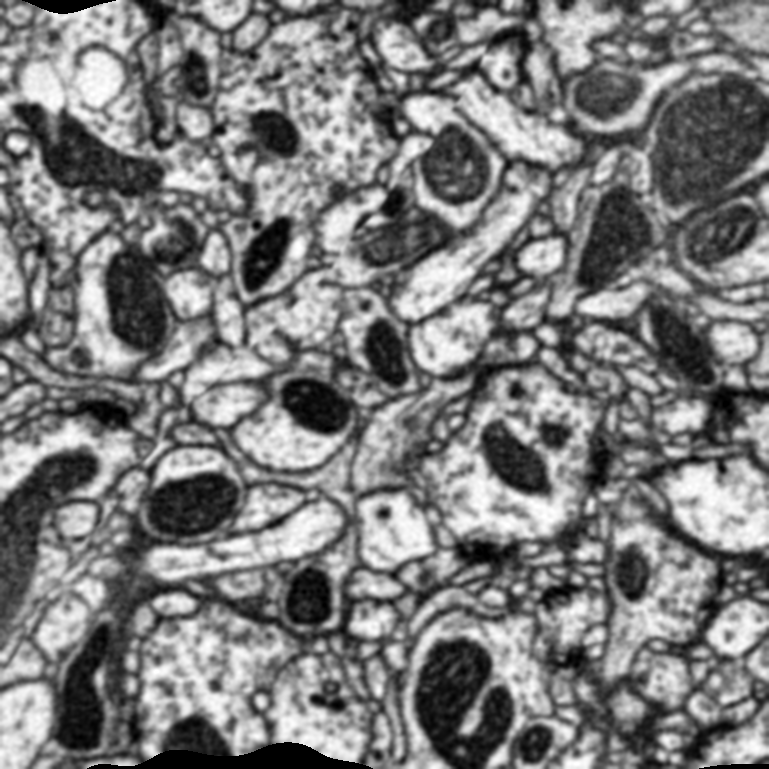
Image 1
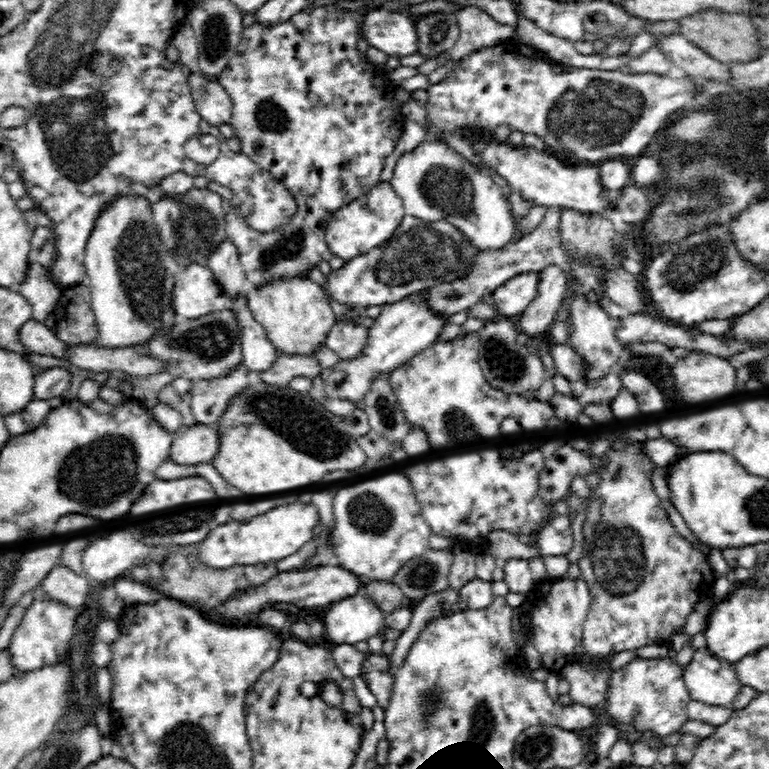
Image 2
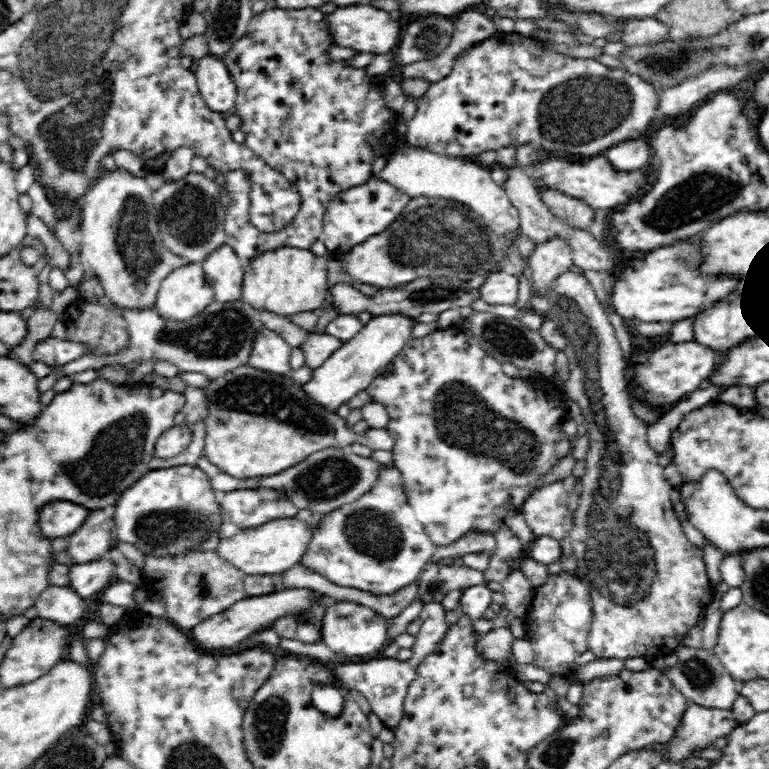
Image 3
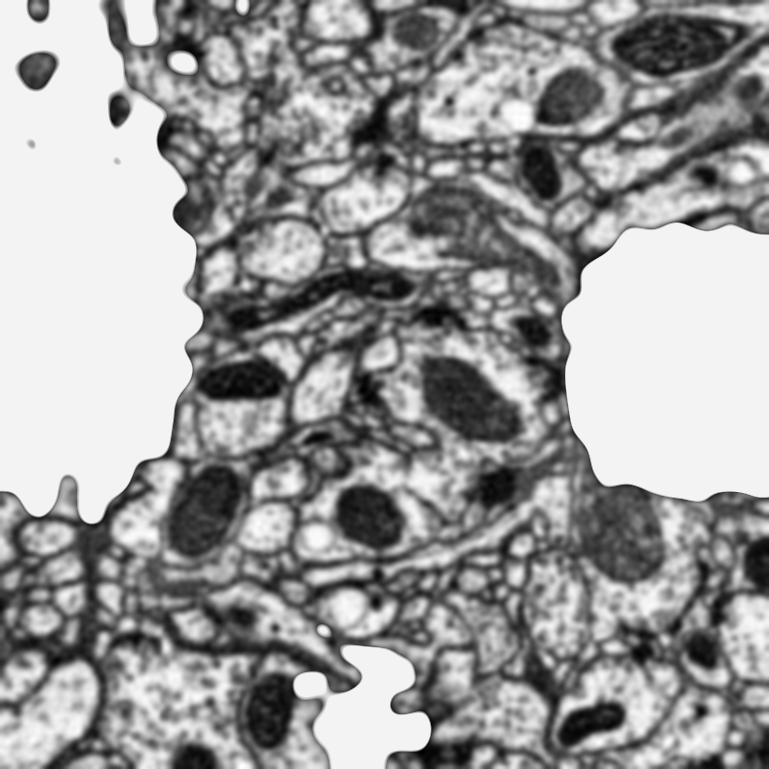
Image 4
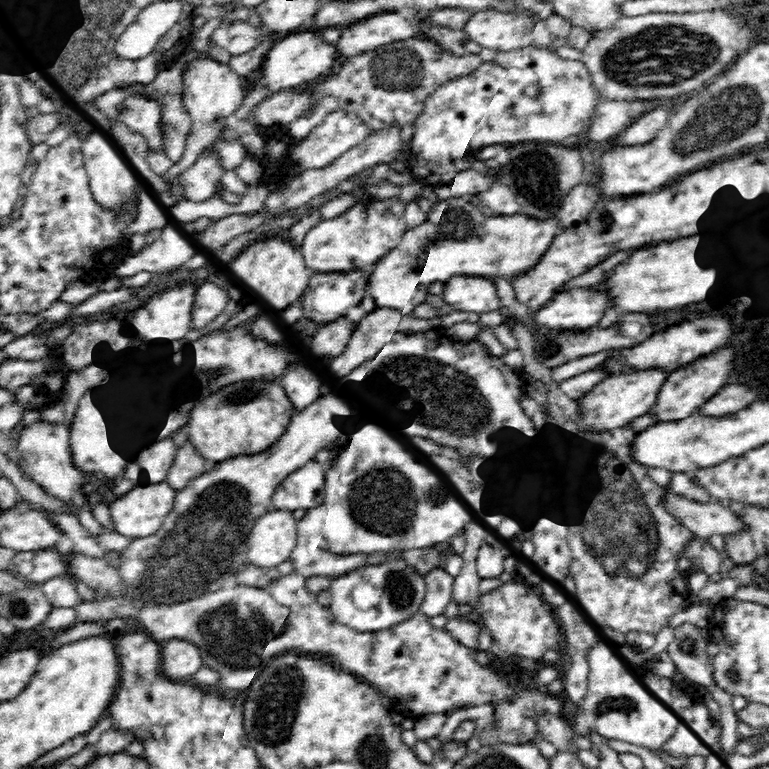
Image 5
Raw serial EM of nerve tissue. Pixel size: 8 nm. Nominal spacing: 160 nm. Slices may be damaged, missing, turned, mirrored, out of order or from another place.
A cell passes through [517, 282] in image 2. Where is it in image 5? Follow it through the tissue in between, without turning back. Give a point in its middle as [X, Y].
[471, 294]

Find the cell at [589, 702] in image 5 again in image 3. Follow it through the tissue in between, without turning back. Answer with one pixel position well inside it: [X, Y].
[637, 710]

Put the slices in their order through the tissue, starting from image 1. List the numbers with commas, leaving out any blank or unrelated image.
1, 2, 3, 4, 5

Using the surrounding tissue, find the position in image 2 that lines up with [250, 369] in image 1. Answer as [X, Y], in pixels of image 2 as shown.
[241, 394]

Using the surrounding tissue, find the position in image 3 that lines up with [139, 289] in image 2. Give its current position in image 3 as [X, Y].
[138, 284]

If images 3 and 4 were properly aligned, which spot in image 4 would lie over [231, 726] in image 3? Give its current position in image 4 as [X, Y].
[231, 710]

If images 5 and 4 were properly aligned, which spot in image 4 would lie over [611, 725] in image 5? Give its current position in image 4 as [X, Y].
[596, 731]

